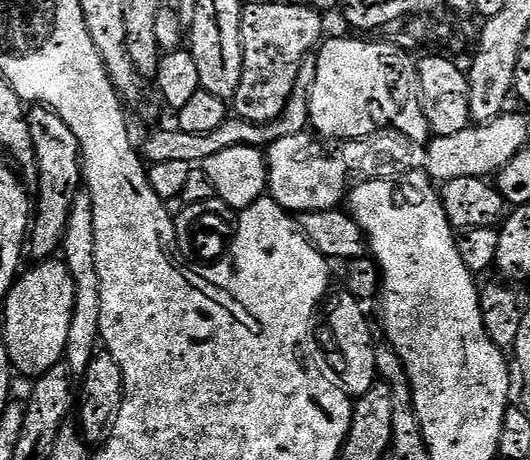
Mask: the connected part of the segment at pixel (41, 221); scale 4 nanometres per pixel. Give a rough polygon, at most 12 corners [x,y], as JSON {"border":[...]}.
{"border":[[49,107],[27,114],[37,158],[27,255],[60,252],[83,187],[71,125]]}

